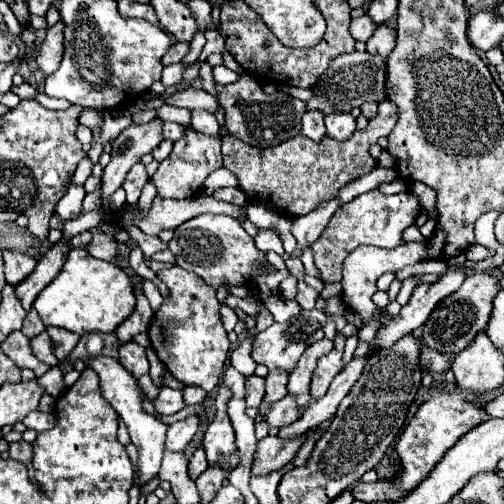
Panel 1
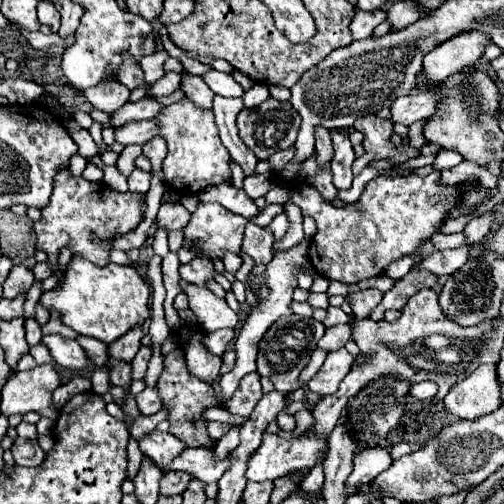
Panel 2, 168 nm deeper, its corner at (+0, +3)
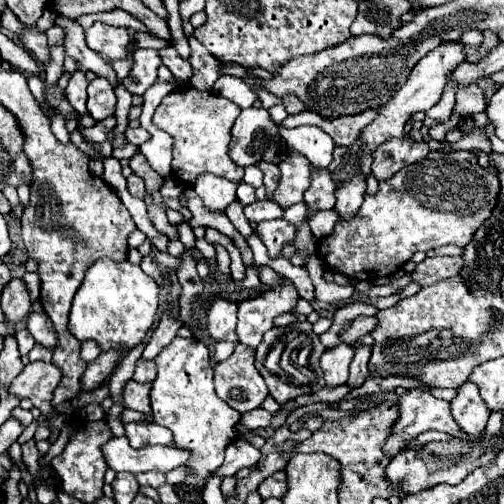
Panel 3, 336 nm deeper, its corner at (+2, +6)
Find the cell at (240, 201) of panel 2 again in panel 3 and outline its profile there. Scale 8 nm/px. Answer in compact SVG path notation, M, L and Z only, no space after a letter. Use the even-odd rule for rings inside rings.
M255 201L245 207L245 215L249 221L265 221L265 219L281 219L283 217L283 207L277 201Z

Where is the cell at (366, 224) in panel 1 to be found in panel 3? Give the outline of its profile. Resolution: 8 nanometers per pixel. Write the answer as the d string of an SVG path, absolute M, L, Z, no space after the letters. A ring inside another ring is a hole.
M423 159L401 169L389 181L381 181L377 195L365 195L353 221L337 221L333 233L319 241L319 257L329 269L353 281L371 283L379 277L389 277L417 251L451 243L465 249L483 221L491 217L497 195L497 173L479 163Z

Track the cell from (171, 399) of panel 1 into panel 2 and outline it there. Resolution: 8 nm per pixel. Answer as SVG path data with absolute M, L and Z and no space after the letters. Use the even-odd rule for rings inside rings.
M145 388L143 392L139 392L139 394L135 396L135 400L137 400L139 410L141 410L143 414L147 414L147 416L149 416L149 414L155 414L155 412L159 412L159 410L163 408L163 400L161 400L157 388Z

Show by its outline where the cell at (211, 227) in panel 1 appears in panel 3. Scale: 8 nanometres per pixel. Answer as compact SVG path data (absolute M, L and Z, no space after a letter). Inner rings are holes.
M203 173L195 179L195 193L203 199L203 203L211 209L211 211L223 211L231 201L235 201L235 191L237 191L239 183L227 181L225 177L217 177L211 173Z

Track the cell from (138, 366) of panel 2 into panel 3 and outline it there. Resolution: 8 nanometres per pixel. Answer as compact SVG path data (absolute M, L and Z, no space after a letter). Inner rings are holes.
M137 361L133 379L137 383L151 383L157 377L157 365L153 361Z

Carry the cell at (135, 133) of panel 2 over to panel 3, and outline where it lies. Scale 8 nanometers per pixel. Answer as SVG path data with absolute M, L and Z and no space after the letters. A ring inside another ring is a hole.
M107 117L105 121L99 121L93 127L84 129L81 134L89 145L95 145L95 143L103 143L107 139L107 131L113 127L115 127L115 117Z

